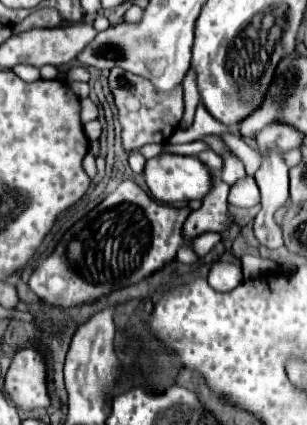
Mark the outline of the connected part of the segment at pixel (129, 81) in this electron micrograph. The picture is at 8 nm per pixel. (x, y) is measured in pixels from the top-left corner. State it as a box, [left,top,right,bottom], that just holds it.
[108,67,184,151]

